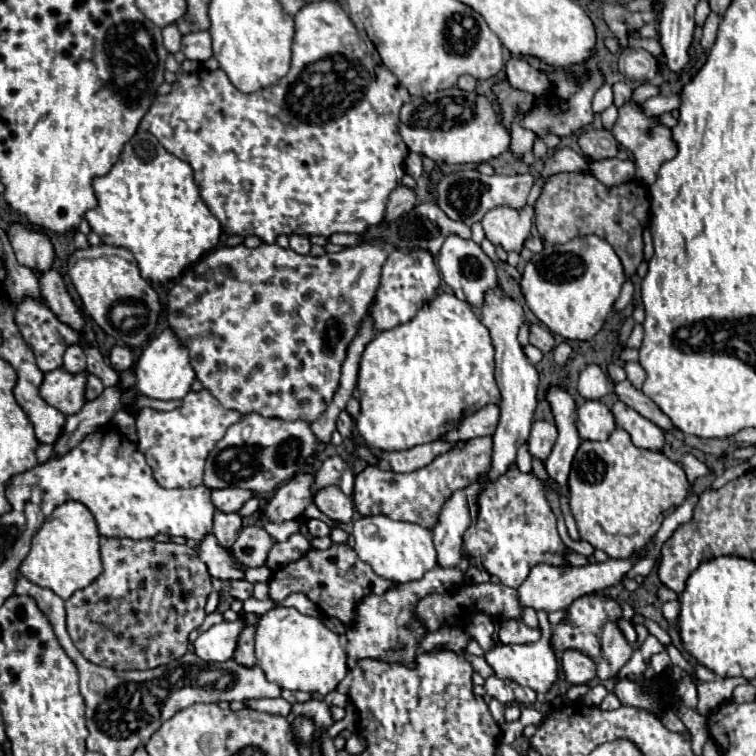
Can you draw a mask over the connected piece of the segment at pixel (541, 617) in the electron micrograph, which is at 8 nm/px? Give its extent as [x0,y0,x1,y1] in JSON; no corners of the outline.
[484,611,560,693]

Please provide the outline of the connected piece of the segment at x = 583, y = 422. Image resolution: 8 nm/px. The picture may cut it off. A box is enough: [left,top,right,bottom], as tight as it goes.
[578,401,614,441]

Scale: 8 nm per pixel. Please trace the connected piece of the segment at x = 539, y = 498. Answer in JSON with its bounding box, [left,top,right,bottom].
[464,465,566,587]

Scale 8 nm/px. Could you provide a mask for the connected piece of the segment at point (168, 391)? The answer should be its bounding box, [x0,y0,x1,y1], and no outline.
[136,329,196,401]

